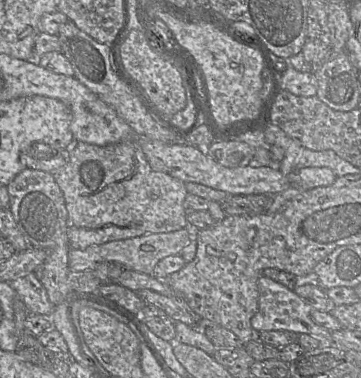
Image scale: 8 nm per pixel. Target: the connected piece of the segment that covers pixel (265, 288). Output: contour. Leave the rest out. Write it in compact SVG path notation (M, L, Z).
M261 275L257 281L258 309L251 318L251 326L254 334L262 331L285 330L297 334L314 336L321 342L321 346L334 346L331 333L324 327L316 324L311 318L312 307L304 302L294 290Z

